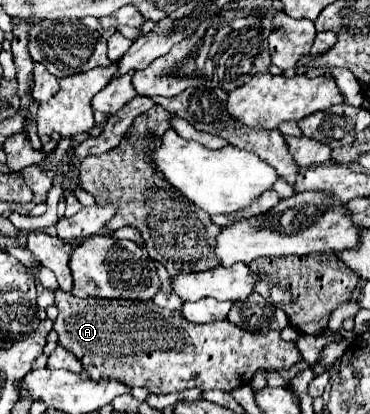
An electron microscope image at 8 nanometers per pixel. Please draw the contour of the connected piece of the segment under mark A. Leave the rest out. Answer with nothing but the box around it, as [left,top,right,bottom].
[53,292,301,394]

